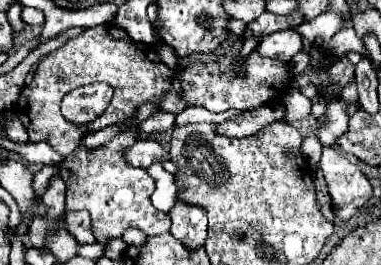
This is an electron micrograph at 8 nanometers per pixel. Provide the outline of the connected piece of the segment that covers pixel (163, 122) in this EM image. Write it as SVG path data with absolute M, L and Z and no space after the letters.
M157 112L155 116L149 116L143 124L139 124L137 130L139 132L147 132L147 134L151 134L151 132L165 132L165 130L169 130L173 126L173 122L175 122L173 114Z

